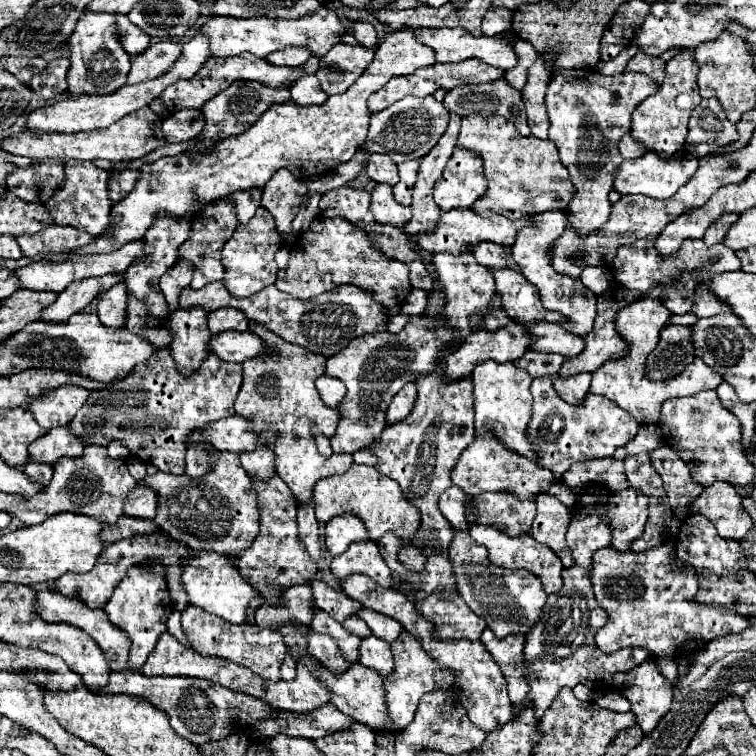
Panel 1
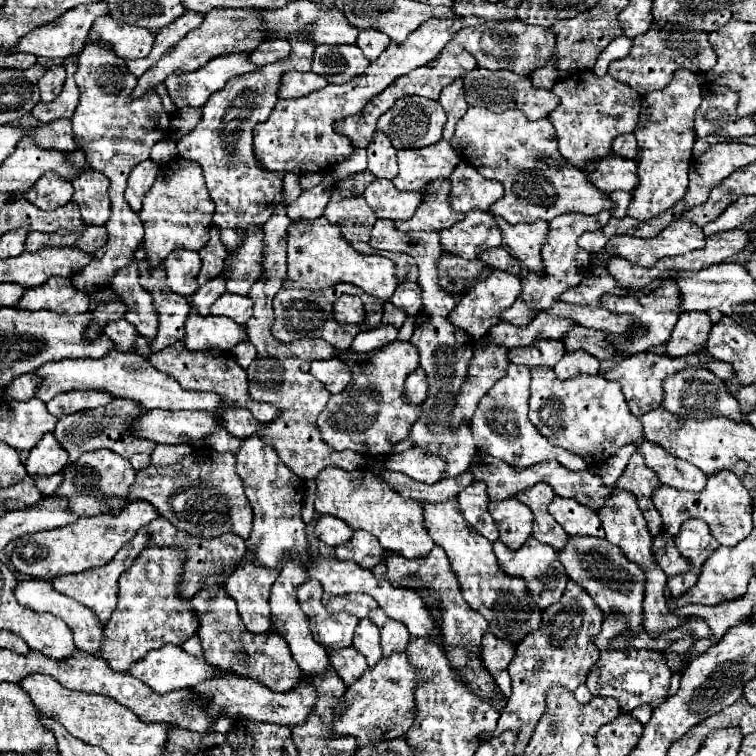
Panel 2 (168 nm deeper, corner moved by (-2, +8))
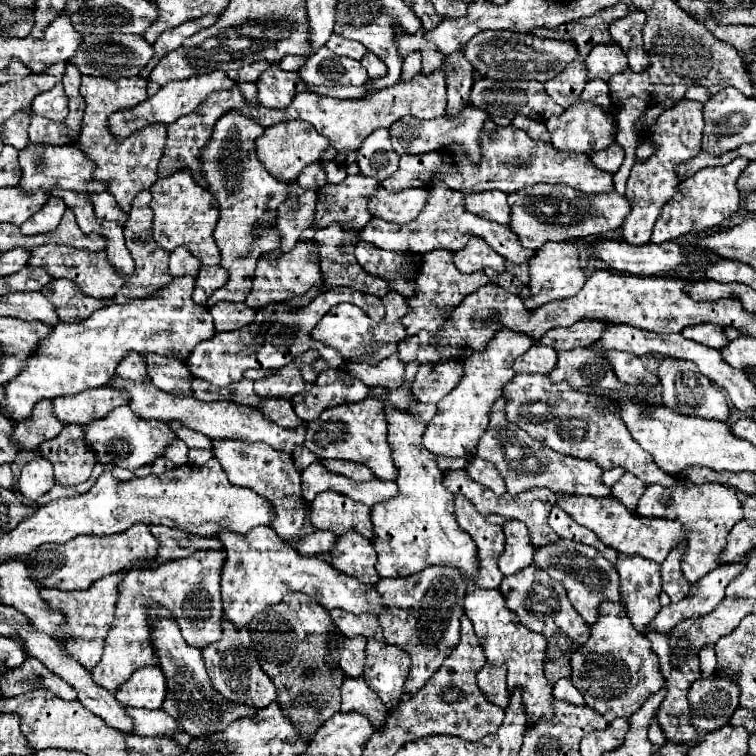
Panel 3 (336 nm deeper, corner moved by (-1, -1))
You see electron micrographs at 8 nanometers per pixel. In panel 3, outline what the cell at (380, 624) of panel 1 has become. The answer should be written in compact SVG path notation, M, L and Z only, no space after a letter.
M376 639L368 641L364 679L368 687L382 699L388 713L396 711L402 701L404 683L410 671L410 657L404 655L400 647L378 643Z

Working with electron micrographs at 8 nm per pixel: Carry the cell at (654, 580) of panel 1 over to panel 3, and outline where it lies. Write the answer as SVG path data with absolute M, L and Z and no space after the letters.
M560 539L556 543L536 549L532 563L538 569L544 569L552 579L562 583L570 603L586 619L586 623L594 625L600 601L620 601L618 571L614 571L614 567L610 567L610 563L606 563L606 559L602 555L598 555L598 551L594 547L586 547L576 541Z

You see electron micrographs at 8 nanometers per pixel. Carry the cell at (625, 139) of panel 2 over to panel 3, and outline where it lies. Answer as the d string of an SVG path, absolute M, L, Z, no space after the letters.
M612 143L610 147L606 147L602 151L588 153L588 157L598 169L608 171L608 173L616 173L624 161L624 149L618 143Z

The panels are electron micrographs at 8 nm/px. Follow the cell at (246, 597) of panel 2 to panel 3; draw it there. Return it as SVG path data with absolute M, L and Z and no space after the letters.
M254 527L254 531L250 531L246 535L236 535L234 531L218 531L218 539L220 539L224 551L228 553L228 559L226 559L224 569L222 569L224 615L236 627L248 627L250 619L258 611L262 611L264 607L280 603L282 597L286 593L290 593L290 591L306 593L308 597L316 599L328 611L342 609L342 611L350 611L350 613L374 613L374 615L382 613L382 597L378 595L374 585L364 585L364 583L360 583L358 579L354 579L350 575L342 575L330 563L326 563L326 561L322 561L318 557L302 557L302 555L298 555L298 551L290 543L282 541L270 527Z

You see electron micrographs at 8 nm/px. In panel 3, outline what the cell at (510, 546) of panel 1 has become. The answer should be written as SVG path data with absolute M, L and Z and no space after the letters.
M534 565L526 567L526 571L522 571L518 575L504 577L502 585L500 585L500 593L504 595L506 607L516 613L516 617L522 625L526 625L534 633L542 633L548 639L546 661L560 659L566 651L570 651L572 647L584 645L586 639L590 637L590 625L578 615L578 611L574 611L566 591L560 587L560 583L550 579L550 575L546 575L546 571L538 571Z

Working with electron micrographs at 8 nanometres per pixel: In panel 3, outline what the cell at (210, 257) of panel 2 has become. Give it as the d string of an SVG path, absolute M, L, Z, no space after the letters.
M202 265L200 275L198 275L198 283L196 283L196 289L194 289L194 295L192 295L194 303L206 307L208 297L210 297L216 289L224 287L226 281L228 281L228 271L226 271L224 267L220 267L220 265L214 265L214 267Z

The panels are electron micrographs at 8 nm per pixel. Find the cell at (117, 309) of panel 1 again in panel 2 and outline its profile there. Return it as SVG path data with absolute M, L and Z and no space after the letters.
M125 318L113 320L105 326L105 334L115 342L117 350L123 352L133 352L133 344L135 344L135 326L131 326L131 322L127 322Z

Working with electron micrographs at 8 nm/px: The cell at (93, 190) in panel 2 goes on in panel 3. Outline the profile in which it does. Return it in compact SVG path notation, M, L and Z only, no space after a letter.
M104 191L104 193L92 193L92 203L94 203L94 211L96 211L96 215L100 219L116 221L120 225L124 225L128 221L128 215L116 205L116 199L108 191Z

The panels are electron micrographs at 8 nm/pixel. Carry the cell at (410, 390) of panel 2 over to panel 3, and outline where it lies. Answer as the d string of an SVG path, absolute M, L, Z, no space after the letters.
M444 361L436 365L420 367L414 381L412 393L422 403L438 403L448 395L464 377L464 361Z

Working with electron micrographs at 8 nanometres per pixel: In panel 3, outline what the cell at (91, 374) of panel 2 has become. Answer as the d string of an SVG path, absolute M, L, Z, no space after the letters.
M112 379L116 383L116 387L126 387L132 395L132 403L130 409L138 411L138 415L142 415L144 419L158 419L158 421L180 421L186 427L200 431L202 435L210 437L210 439L240 439L246 443L268 443L270 447L274 447L276 451L284 451L284 453L294 453L296 447L304 445L304 435L306 435L306 425L298 425L294 429L282 429L280 425L268 421L256 407L246 407L246 405L238 405L234 401L214 401L214 403L206 403L206 401L198 401L194 397L174 397L170 393L158 391L150 381L148 383L136 383L130 379Z

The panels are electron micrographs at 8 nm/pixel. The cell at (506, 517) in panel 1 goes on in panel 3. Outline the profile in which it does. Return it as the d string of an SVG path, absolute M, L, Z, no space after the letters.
M506 521L504 535L506 535L506 549L498 559L498 569L502 571L502 575L508 577L526 569L532 563L534 547L530 543L524 523Z

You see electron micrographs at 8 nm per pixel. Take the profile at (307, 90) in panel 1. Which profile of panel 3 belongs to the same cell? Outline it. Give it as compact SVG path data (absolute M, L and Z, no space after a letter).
M272 63L256 81L258 103L268 109L282 109L290 105L296 91L306 91L304 81L298 73L280 71L278 63Z

